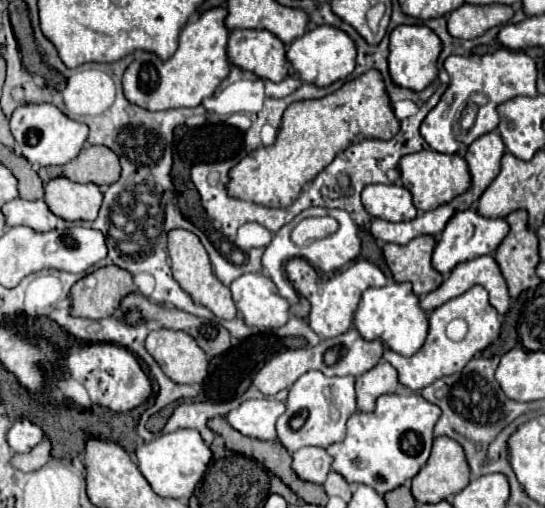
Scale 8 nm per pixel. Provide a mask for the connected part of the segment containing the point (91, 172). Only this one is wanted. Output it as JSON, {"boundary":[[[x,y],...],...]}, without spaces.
{"boundary":[[[93,146],[93,148],[81,150],[79,156],[65,166],[41,168],[39,176],[43,178],[43,182],[65,176],[65,178],[71,178],[73,182],[81,182],[81,184],[93,182],[97,186],[103,186],[119,180],[121,166],[119,166],[117,154],[111,152],[107,146]]]}

